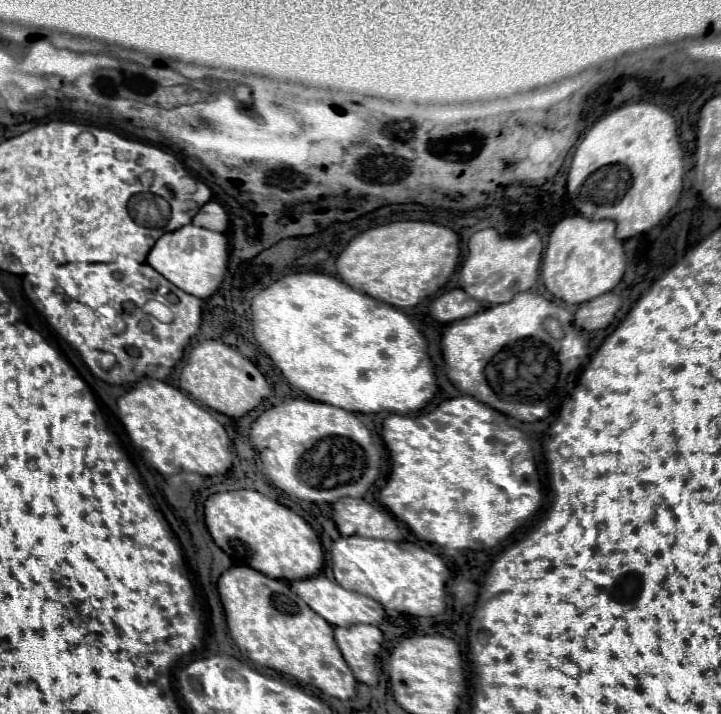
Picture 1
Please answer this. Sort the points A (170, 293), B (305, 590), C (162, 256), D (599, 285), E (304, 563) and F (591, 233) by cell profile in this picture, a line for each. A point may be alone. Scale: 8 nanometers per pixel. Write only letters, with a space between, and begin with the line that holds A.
A
B
C
D F
E

